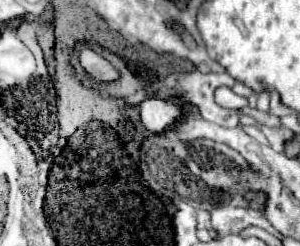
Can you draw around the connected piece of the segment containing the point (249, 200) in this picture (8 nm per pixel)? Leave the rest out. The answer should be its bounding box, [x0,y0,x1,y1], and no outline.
[244,192,266,212]

